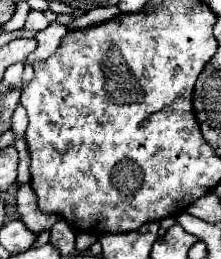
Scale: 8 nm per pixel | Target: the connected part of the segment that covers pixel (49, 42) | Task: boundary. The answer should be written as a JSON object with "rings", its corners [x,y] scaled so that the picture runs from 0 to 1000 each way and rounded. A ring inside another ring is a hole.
{"rings":[[[240,81],[213,112],[167,120],[158,151],[176,158],[176,181],[122,220],[109,243],[122,251],[176,236],[176,228],[222,228],[258,197],[258,181],[276,174],[276,151],[303,135],[303,120],[312,112],[258,81]]]}

